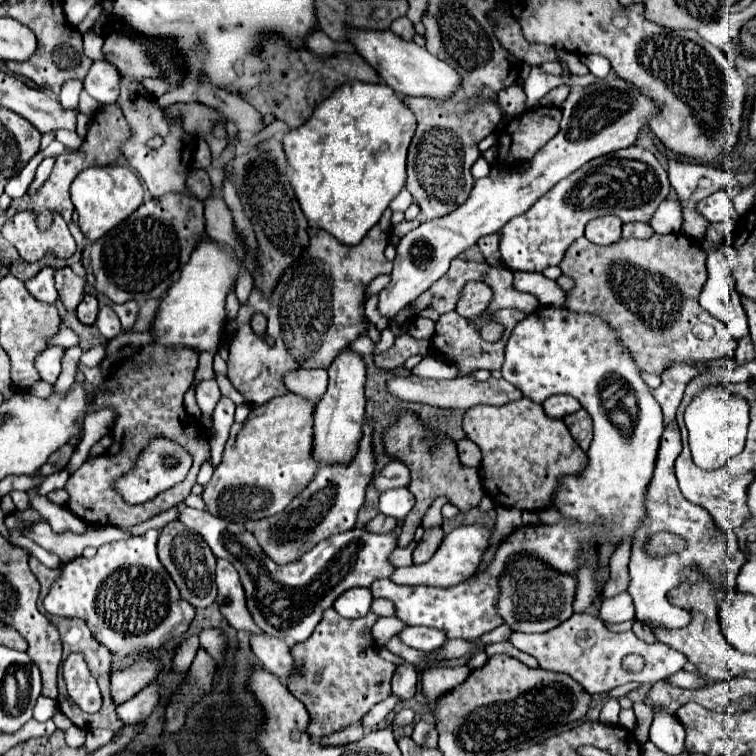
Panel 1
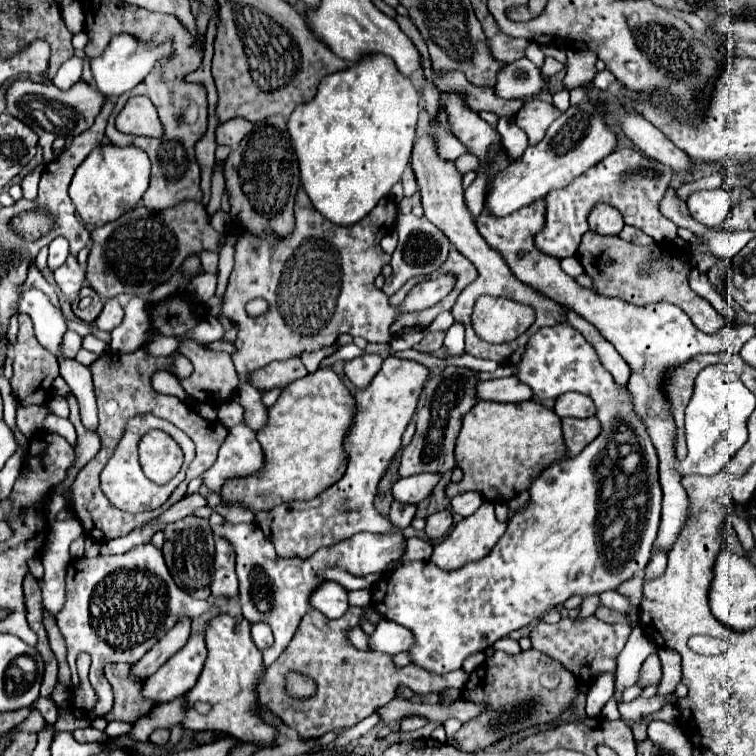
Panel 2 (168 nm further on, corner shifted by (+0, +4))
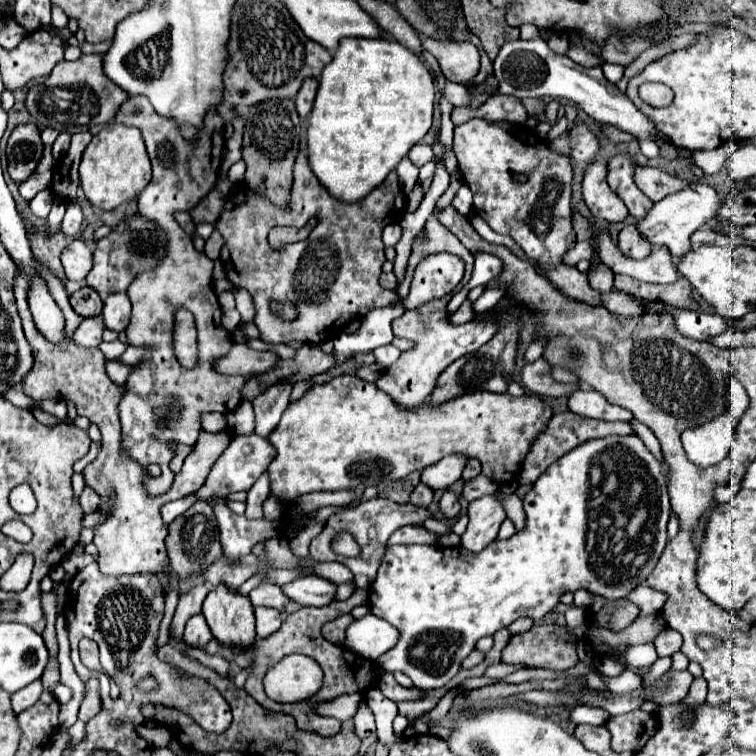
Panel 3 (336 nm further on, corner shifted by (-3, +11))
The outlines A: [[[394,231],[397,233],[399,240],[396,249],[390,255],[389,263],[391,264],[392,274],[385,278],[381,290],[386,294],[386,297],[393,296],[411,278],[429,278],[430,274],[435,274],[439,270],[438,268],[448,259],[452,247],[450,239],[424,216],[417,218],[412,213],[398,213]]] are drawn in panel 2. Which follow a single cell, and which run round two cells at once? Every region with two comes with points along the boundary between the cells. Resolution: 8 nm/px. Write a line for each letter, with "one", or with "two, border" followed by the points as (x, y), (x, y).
A: one

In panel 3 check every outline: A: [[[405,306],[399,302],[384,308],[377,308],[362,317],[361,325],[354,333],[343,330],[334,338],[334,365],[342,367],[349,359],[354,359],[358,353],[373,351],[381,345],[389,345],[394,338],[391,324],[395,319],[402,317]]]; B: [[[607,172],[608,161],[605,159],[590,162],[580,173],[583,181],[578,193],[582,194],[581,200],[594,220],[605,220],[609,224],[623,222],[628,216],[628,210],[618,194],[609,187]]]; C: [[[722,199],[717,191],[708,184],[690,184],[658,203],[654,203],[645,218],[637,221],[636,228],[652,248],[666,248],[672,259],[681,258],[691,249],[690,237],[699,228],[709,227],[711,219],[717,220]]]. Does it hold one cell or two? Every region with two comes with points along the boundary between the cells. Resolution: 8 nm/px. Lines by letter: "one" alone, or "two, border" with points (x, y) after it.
A: one
B: one
C: one

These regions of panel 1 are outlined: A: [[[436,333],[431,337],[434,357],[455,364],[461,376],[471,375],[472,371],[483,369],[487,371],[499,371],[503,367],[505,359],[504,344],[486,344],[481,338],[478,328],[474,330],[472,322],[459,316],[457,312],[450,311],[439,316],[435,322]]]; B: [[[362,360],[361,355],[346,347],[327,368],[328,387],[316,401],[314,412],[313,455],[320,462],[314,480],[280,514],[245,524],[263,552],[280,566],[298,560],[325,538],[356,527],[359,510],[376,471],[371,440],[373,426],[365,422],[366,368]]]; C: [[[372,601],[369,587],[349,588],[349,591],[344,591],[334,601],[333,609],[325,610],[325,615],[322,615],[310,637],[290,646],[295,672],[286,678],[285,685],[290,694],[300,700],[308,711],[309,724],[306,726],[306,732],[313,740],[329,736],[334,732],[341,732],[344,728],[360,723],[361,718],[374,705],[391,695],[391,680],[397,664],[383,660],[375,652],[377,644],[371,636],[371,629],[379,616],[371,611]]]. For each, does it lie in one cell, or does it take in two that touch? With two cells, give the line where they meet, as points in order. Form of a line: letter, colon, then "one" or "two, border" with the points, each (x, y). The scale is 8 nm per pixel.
A: one
B: two, border (365, 422), (362, 425), (357, 449), (348, 463), (320, 463)
C: two, border (332, 609), (339, 615), (349, 618), (359, 617), (370, 611)

